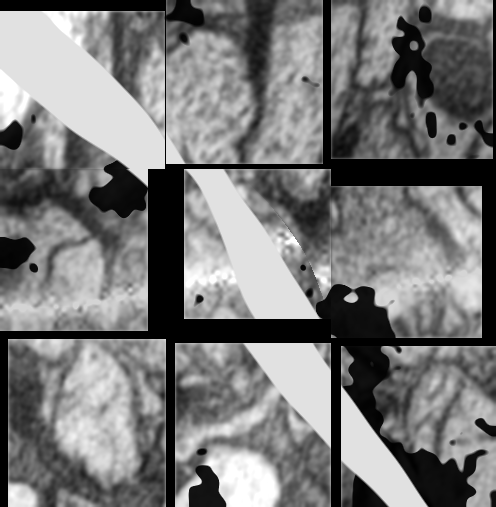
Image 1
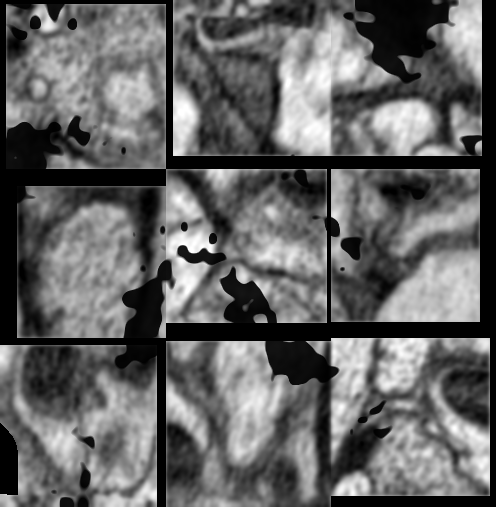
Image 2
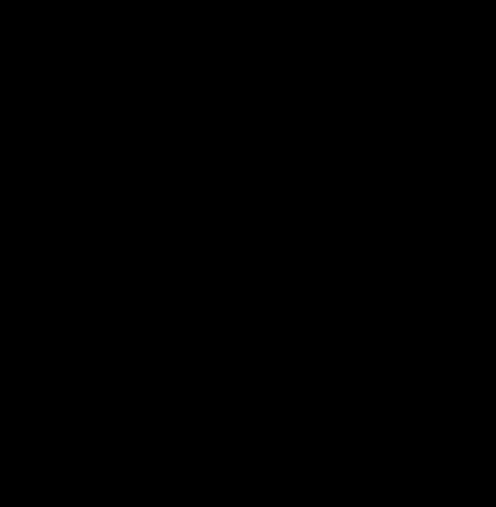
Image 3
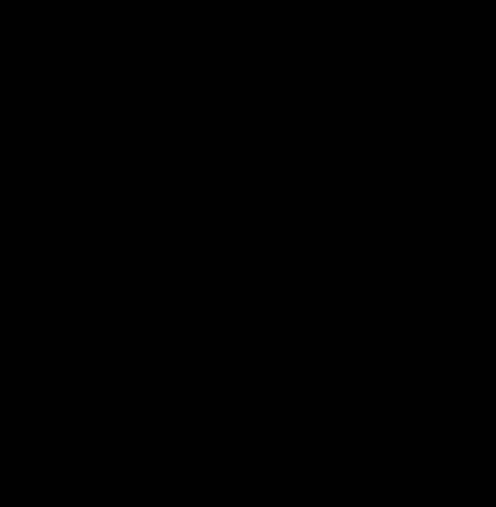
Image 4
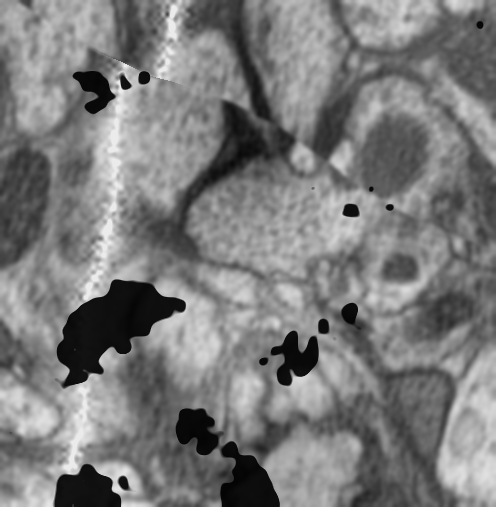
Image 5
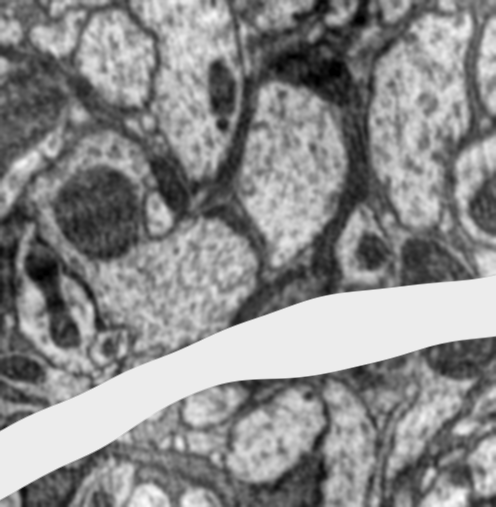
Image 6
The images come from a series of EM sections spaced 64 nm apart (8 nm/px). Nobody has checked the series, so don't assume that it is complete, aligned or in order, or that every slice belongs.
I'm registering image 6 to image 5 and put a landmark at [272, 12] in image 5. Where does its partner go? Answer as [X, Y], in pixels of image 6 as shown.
[213, 77]

